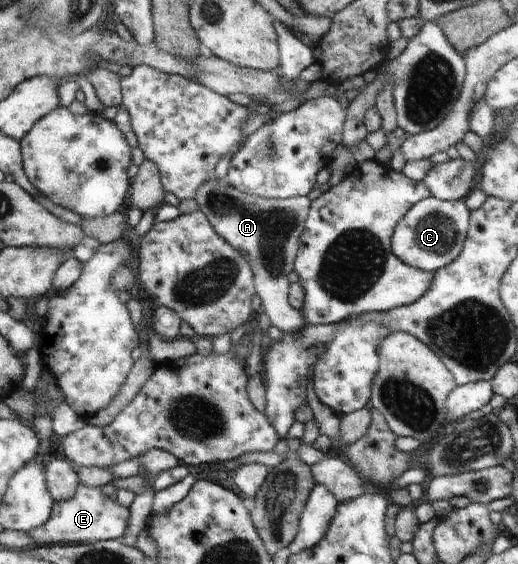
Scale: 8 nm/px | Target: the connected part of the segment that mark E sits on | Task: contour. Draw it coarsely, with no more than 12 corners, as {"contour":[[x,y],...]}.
{"contour":[[80,483],[33,546],[120,540],[130,508]]}

